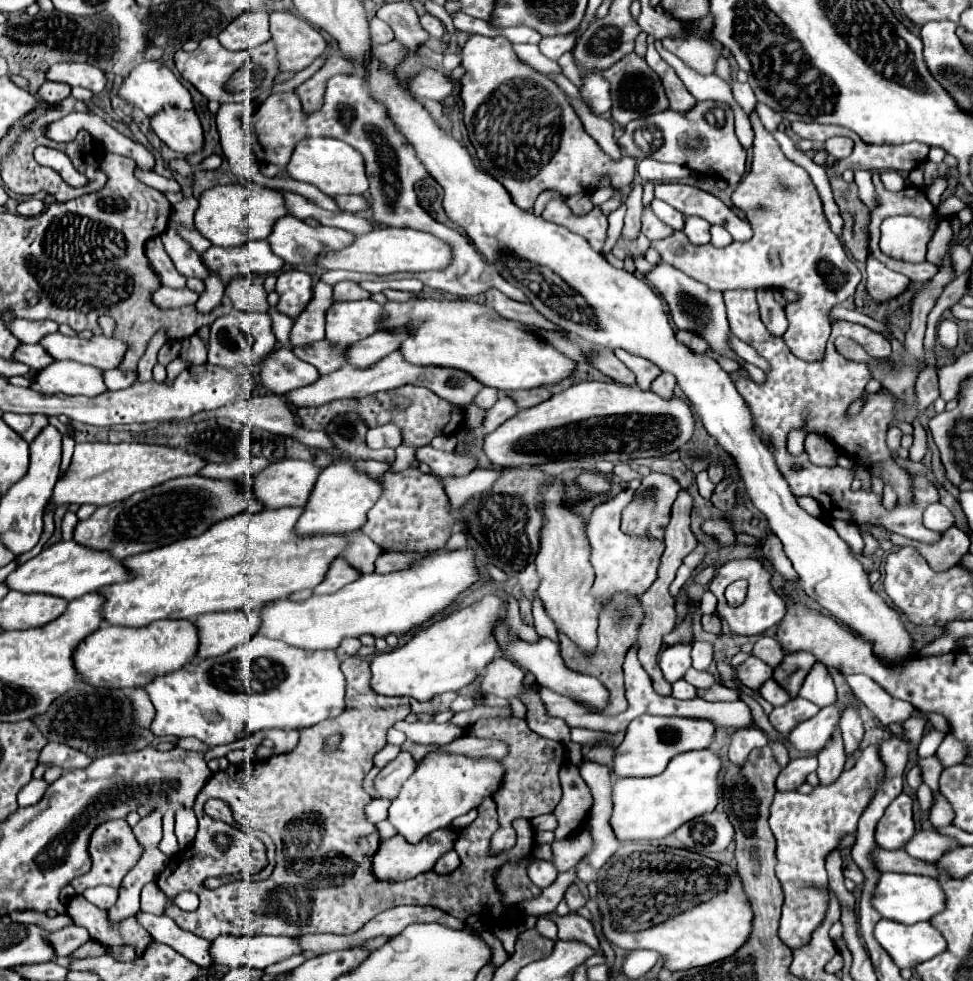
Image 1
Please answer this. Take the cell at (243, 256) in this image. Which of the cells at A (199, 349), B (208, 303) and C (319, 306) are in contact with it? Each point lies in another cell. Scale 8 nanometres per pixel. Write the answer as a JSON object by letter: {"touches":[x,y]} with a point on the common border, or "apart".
{"A":"apart","B":{"touches":[218,277]},"C":"apart"}

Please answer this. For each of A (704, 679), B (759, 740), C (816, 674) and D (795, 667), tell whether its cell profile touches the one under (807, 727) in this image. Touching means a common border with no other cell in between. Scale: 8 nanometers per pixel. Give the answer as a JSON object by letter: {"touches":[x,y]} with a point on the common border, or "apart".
{"A":"apart","B":"apart","C":{"touches":[828,705]},"D":"apart"}

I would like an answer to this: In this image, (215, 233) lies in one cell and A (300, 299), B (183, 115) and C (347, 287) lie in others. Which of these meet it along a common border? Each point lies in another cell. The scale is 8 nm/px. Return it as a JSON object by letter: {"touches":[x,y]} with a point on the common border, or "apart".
{"A":"apart","B":"apart","C":"apart"}

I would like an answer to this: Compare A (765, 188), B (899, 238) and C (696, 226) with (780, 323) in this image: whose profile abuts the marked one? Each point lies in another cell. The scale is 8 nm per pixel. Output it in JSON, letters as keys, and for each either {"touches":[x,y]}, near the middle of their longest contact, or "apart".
{"A":{"touches":[787,321]},"B":"apart","C":"apart"}

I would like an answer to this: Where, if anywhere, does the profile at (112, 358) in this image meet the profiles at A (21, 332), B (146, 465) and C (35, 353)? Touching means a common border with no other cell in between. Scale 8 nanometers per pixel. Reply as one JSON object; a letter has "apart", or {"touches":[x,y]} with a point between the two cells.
{"A":{"touches":[46,334]},"B":"apart","C":{"touches":[45,351]}}

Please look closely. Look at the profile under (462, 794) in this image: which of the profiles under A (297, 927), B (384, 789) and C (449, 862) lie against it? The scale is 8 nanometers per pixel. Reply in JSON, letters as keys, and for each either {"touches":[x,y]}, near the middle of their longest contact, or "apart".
{"A":{"touches":[482,799]},"B":{"touches":[404,783]},"C":"apart"}

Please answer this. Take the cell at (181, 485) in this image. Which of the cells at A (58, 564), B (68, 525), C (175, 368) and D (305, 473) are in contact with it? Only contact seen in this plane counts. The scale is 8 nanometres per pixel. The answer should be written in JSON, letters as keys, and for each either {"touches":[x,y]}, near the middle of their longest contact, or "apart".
{"A":{"touches":[96,550]},"B":{"touches":[74,529]},"C":"apart","D":{"touches":[255,497]}}

